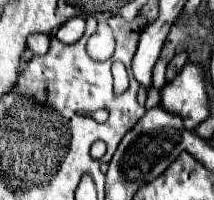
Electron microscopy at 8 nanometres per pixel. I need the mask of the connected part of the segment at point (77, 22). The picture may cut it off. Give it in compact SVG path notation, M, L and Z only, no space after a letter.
M72 17L70 21L66 21L66 25L62 25L62 29L58 29L56 37L62 43L70 45L70 43L78 41L82 37L82 33L84 33L84 19L82 17Z

